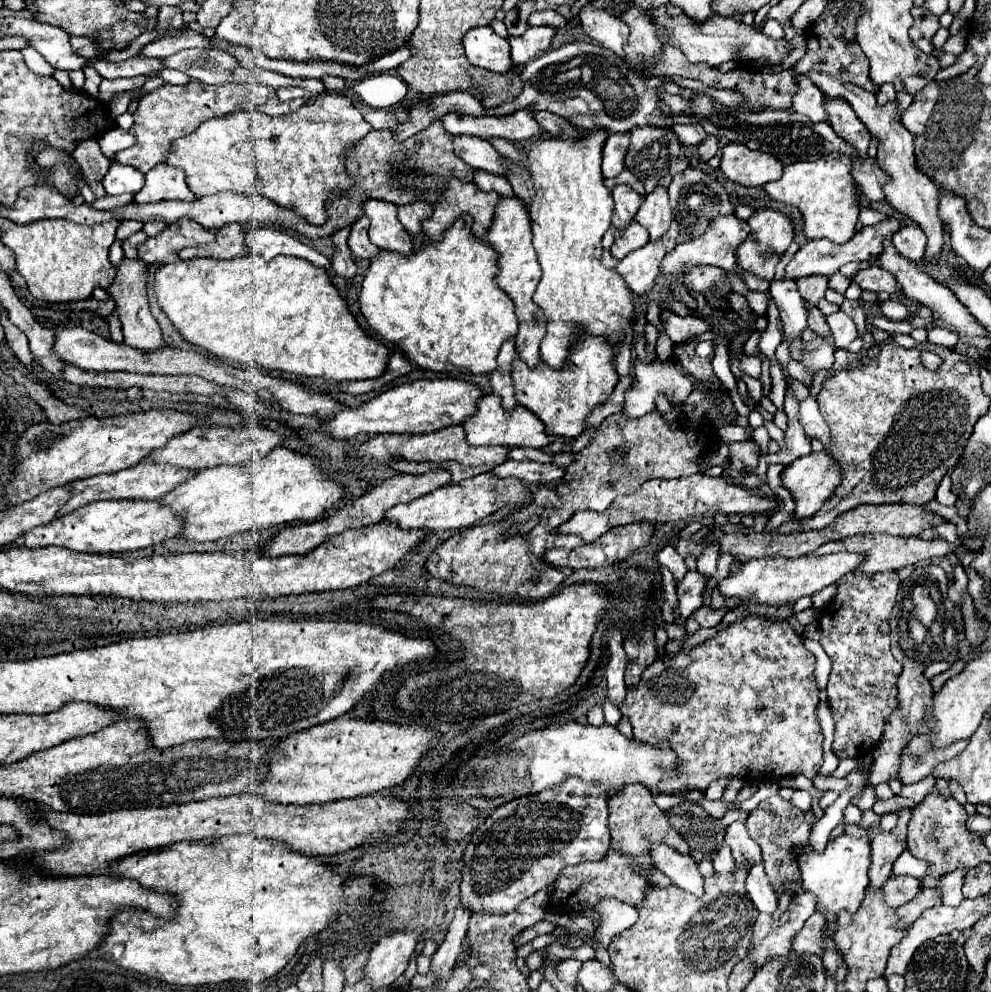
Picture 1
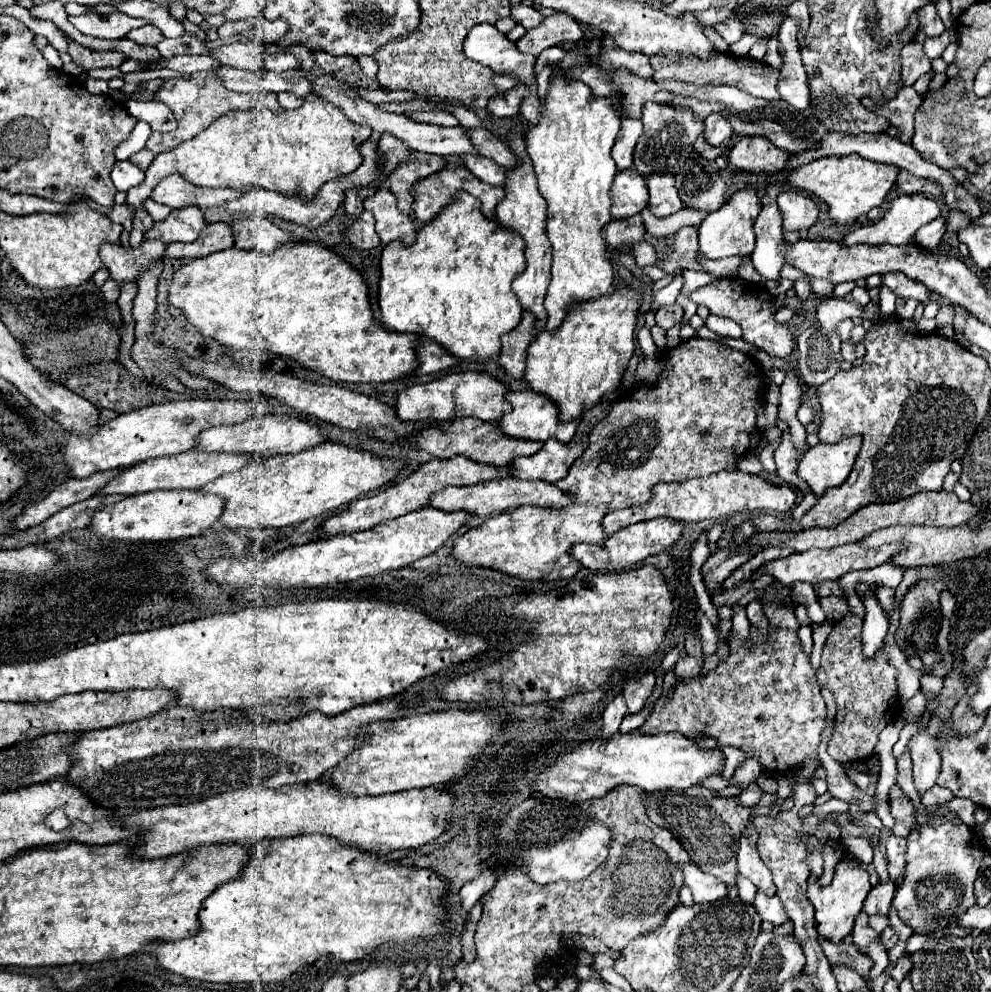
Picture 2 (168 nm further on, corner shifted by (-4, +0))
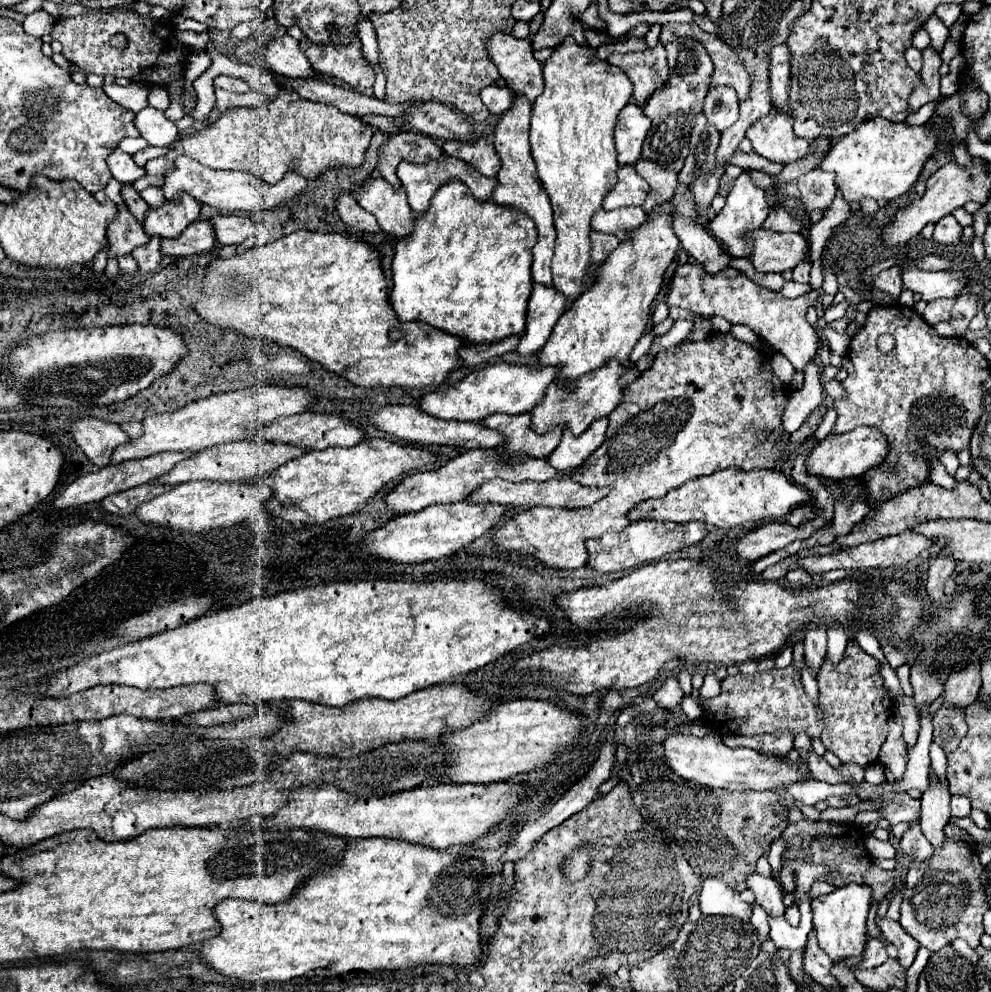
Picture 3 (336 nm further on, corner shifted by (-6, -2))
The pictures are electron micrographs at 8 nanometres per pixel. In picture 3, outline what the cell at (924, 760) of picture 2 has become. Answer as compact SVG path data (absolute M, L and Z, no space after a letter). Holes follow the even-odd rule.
M940 784L930 788L922 794L922 816L920 816L920 828L928 842L934 848L940 848L944 844L944 826L950 818L950 792L944 790Z

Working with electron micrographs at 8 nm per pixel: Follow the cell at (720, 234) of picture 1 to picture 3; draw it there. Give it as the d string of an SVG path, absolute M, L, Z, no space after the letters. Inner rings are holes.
M742 172L742 174L736 178L736 182L734 182L730 194L726 196L726 206L724 206L724 208L718 212L718 216L710 222L710 230L714 232L714 236L716 236L722 244L728 246L728 252L730 252L732 256L748 256L748 244L744 244L742 234L760 228L762 222L766 220L768 212L770 212L770 204L766 202L764 192L752 184L752 178L750 178L746 172Z

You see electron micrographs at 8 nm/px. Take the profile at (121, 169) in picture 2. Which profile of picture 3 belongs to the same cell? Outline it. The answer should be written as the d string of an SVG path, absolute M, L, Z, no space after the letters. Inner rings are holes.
M116 148L110 156L108 156L108 168L112 172L112 176L122 182L122 184L132 184L138 178L142 178L146 174L144 168L140 168L130 154L122 152L120 148Z

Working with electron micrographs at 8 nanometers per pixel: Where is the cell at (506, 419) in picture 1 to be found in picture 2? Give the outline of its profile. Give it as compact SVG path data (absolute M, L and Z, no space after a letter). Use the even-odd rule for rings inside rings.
M524 390L524 392L508 392L508 402L512 404L510 412L504 412L498 420L498 430L510 438L518 438L518 440L532 440L532 442L546 442L550 438L558 440L558 442L570 442L578 422L558 422L558 418L554 418L554 406L550 406L550 402L546 402L546 398L542 398L540 394L534 394L532 390Z

